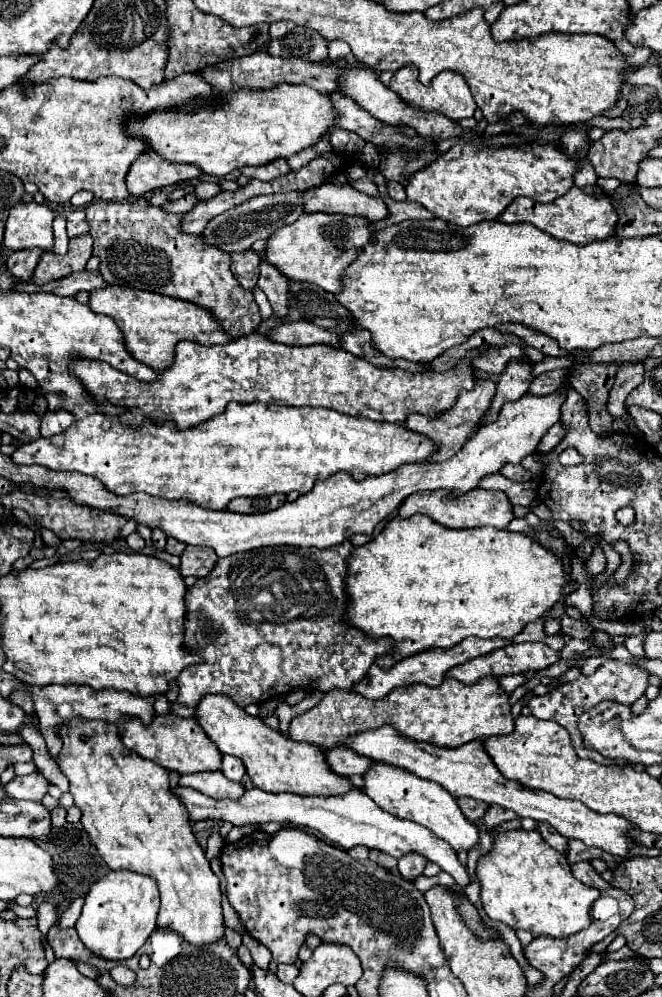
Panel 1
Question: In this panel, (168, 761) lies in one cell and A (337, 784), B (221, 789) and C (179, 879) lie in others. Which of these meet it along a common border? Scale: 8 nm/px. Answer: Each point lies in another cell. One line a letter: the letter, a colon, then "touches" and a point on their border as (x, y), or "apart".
A: touches (208, 736)
B: touches (201, 771)
C: touches (136, 753)

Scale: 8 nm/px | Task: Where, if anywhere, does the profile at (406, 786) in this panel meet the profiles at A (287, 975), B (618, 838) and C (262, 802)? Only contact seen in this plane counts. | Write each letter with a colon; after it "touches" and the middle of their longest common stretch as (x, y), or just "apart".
A: apart
B: touches (418, 776)
C: touches (408, 819)

